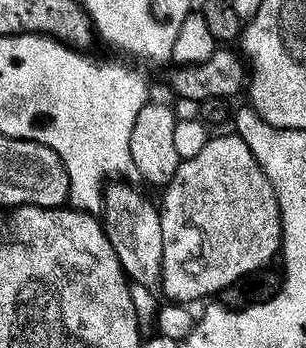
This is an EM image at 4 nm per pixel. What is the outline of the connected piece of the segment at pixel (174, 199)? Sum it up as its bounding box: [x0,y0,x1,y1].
[159,135,283,302]

